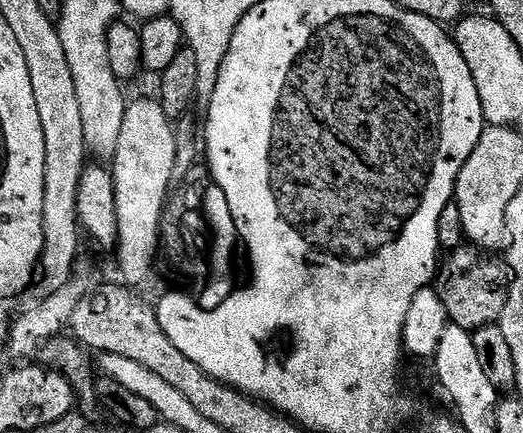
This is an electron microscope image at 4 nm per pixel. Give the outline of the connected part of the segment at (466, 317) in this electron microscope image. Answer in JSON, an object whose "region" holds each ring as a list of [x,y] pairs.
{"region":[[[464,247],[455,249],[449,261],[440,265],[435,287],[449,315],[449,323],[472,334],[477,328],[500,321],[506,289],[503,287],[502,265],[500,268],[495,261],[488,260],[485,257],[488,255],[476,247]]]}

